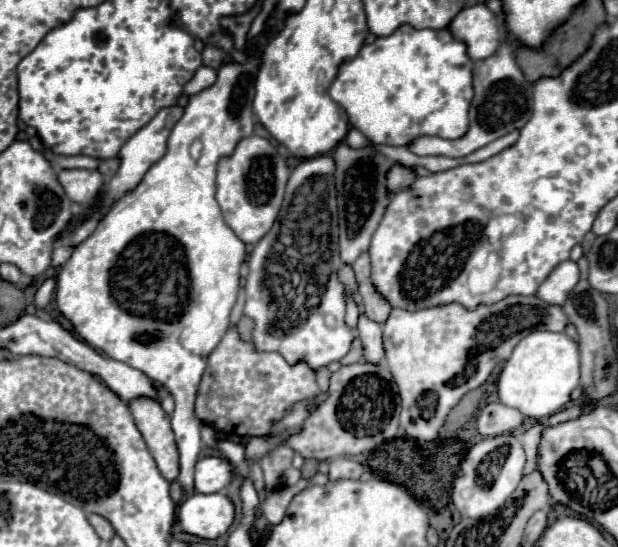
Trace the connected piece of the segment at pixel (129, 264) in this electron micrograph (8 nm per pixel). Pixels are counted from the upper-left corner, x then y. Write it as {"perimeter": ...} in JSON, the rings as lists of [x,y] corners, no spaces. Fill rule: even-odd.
{"perimeter":[[[250,47],[248,51],[248,57],[246,57],[246,63],[224,63],[220,69],[218,69],[218,77],[214,81],[214,85],[202,89],[200,93],[192,95],[188,99],[188,105],[184,109],[184,115],[182,119],[174,125],[172,133],[170,133],[170,139],[168,139],[168,149],[166,149],[166,155],[154,163],[148,173],[144,175],[144,179],[134,187],[130,189],[108,213],[106,217],[98,223],[96,231],[80,243],[80,247],[74,249],[72,257],[68,259],[68,263],[60,269],[58,277],[56,277],[56,307],[58,311],[72,323],[72,327],[76,329],[76,333],[94,349],[98,349],[100,353],[116,359],[116,361],[122,361],[134,369],[140,369],[142,373],[146,373],[150,379],[154,381],[160,381],[168,393],[174,397],[174,403],[176,403],[176,409],[170,417],[172,421],[172,431],[176,435],[176,445],[178,445],[178,453],[180,453],[180,475],[178,475],[178,483],[182,485],[182,489],[186,493],[194,493],[192,491],[192,471],[194,471],[194,465],[198,461],[198,453],[200,453],[200,427],[202,423],[194,417],[194,399],[196,399],[196,391],[198,391],[198,383],[200,383],[200,377],[202,377],[202,371],[206,367],[206,359],[208,359],[208,353],[212,353],[212,349],[222,341],[228,325],[230,325],[230,311],[236,303],[236,295],[238,295],[238,289],[240,289],[240,265],[242,261],[246,259],[246,245],[234,235],[234,231],[224,223],[224,217],[222,217],[222,211],[220,211],[220,205],[216,201],[216,165],[218,165],[218,159],[224,157],[224,155],[230,155],[236,147],[236,143],[244,137],[250,137],[254,133],[254,113],[252,113],[252,99],[254,99],[254,85],[256,85],[256,75],[258,75],[258,69],[260,69],[260,53],[254,51],[256,47]],[[194,139],[202,139],[204,141],[204,153],[198,161],[194,161],[188,153],[188,147]]]}

